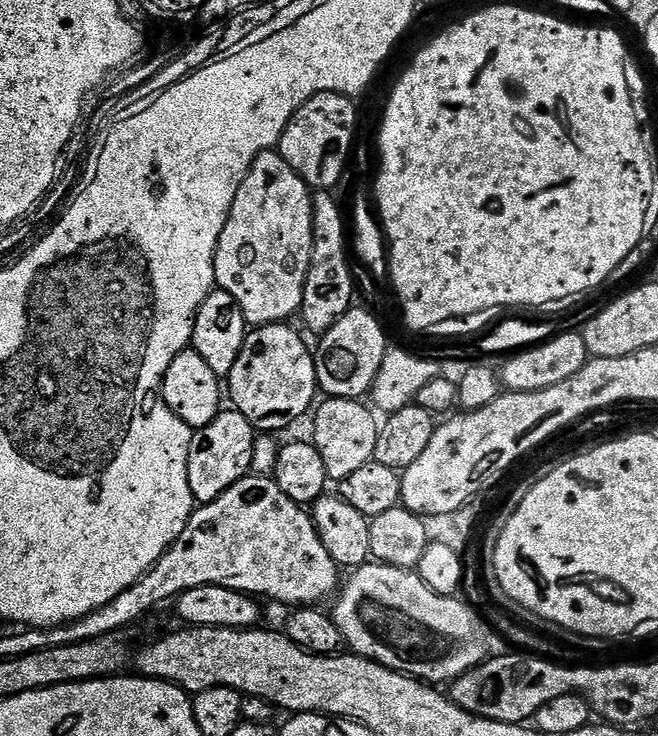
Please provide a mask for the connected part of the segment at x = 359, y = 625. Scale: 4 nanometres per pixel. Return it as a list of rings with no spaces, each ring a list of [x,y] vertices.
[[[369,562],[349,576],[352,577],[343,581],[335,597],[336,609],[331,609],[330,615],[344,636],[345,645],[355,655],[365,656],[390,670],[414,676],[432,686],[447,685],[489,659],[490,651],[480,641],[485,629],[476,609],[456,596],[443,596],[430,590],[430,586],[422,582],[419,571]]]

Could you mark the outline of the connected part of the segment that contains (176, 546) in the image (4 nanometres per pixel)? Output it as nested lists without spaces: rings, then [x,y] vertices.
[[[249,474],[234,482],[234,486],[230,486],[230,490],[223,492],[214,502],[199,505],[186,522],[186,530],[182,530],[166,554],[162,554],[159,562],[138,583],[122,590],[114,602],[106,602],[106,606],[100,606],[80,619],[78,636],[82,640],[93,640],[111,632],[124,632],[127,624],[142,619],[155,604],[179,598],[187,588],[217,584],[256,598],[269,596],[280,604],[292,604],[288,606],[316,606],[324,602],[320,600],[328,595],[331,597],[337,591],[341,580],[341,569],[336,567],[334,558],[326,554],[326,546],[322,546],[318,538],[311,515],[288,498],[271,475]]]

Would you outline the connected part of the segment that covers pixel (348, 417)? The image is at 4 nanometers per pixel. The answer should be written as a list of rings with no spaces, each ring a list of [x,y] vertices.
[[[337,396],[325,399],[320,409],[315,409],[316,421],[312,424],[311,443],[322,456],[323,465],[329,481],[339,482],[350,478],[354,470],[362,470],[362,466],[373,463],[374,445],[378,443],[380,424],[376,420],[377,413],[360,400],[347,400]]]

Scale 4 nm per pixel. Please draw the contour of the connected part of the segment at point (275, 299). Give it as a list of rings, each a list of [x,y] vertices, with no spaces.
[[[276,150],[263,152],[254,158],[246,178],[238,186],[238,194],[234,194],[234,206],[230,206],[226,226],[222,226],[214,254],[216,288],[238,302],[249,325],[283,324],[300,311],[314,238],[312,197],[313,193],[303,178]]]

